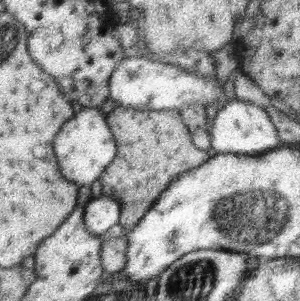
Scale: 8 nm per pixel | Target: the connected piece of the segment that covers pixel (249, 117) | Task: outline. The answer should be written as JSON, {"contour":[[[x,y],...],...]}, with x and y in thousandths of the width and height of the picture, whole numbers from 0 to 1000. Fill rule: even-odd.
{"contour":[[[770,332],[733,352],[723,385],[703,415],[703,495],[723,508],[810,508],[853,515],[883,508],[937,482],[923,425],[910,419],[893,375],[870,352],[830,336]]]}

